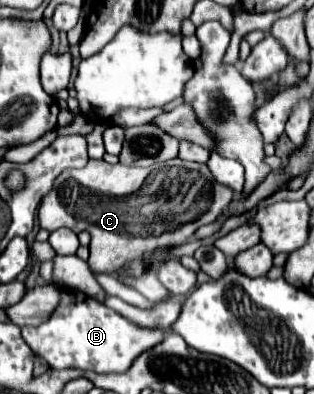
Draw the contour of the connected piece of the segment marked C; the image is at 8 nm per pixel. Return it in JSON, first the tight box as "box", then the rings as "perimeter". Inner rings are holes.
{"box":[39,158,235,274],"perimeter":[[[173,158],[163,162],[161,168],[137,168],[125,164],[107,164],[105,160],[89,160],[83,168],[69,168],[59,174],[53,188],[41,200],[39,224],[49,232],[57,230],[59,226],[71,228],[73,232],[87,230],[91,234],[89,268],[93,272],[113,274],[117,266],[125,266],[127,262],[141,258],[145,252],[185,244],[199,226],[215,222],[217,216],[221,216],[221,212],[231,204],[233,196],[235,192],[229,186],[213,180],[207,164]],[[85,188],[103,196],[85,196]]]}

